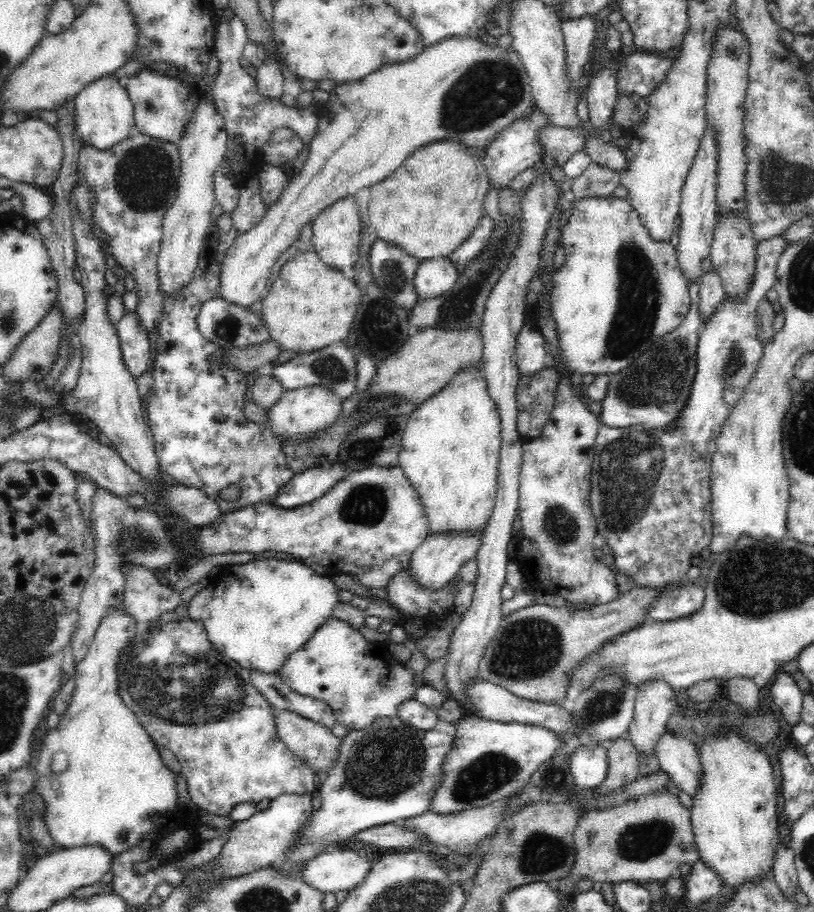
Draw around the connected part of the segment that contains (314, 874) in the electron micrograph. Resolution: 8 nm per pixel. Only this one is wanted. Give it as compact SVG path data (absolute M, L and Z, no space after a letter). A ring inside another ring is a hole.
M334 848L308 859L303 866L303 874L300 878L312 888L323 893L335 893L338 890L348 890L350 892L358 884L364 882L366 875L369 875L371 866L368 859L358 855L357 851Z

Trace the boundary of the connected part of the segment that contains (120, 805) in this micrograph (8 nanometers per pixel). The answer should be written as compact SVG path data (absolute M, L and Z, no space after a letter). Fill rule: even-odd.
M122 603L118 607L112 607L103 616L90 643L88 655L75 666L74 698L66 714L59 717L56 726L60 738L44 738L44 746L40 748L38 766L34 768L36 784L33 791L44 800L44 824L58 849L96 845L114 856L132 848L144 837L152 837L152 841L159 842L174 830L188 828L192 831L192 826L200 825L197 812L191 814L180 808L176 775L160 762L155 742L119 696L117 661L122 648L130 640L134 640L137 625L136 620L124 611ZM56 752L64 752L68 760L66 770L59 773L52 771L52 756Z

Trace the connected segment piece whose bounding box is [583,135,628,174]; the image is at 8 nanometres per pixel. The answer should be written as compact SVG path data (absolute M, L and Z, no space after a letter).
M590 135L587 138L583 151L590 156L593 162L608 167L612 172L618 172L619 174L628 172L626 170L628 161L626 160L625 151L615 144L602 141L596 135Z

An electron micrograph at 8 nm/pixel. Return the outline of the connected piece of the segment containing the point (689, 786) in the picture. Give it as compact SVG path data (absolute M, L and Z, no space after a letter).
M666 728L660 740L656 740L654 754L661 770L670 775L678 789L688 797L694 797L700 784L701 768L700 757L691 740L680 733L670 733Z

